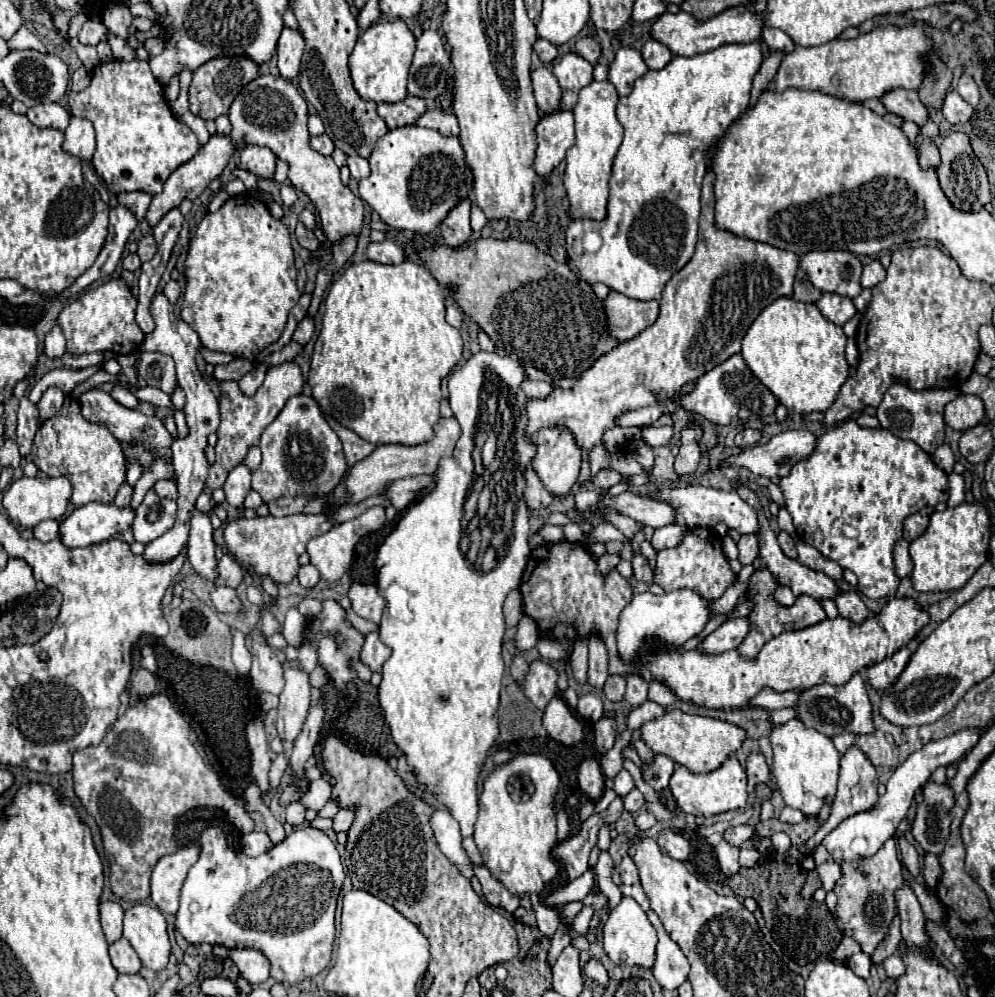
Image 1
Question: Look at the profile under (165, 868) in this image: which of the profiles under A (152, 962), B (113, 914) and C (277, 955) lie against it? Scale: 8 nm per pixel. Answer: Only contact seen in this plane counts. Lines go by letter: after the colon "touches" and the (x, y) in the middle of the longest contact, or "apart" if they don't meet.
A: touches (157, 907)
B: apart
C: touches (186, 875)

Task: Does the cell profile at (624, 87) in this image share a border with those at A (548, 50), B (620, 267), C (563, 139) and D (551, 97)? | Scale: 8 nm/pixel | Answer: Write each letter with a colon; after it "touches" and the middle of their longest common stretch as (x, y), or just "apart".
A: apart
B: touches (633, 83)
C: apart
D: apart

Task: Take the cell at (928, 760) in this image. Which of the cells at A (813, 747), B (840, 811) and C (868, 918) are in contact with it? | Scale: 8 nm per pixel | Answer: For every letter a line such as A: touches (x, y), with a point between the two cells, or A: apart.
A: apart
B: touches (849, 816)
C: touches (879, 849)

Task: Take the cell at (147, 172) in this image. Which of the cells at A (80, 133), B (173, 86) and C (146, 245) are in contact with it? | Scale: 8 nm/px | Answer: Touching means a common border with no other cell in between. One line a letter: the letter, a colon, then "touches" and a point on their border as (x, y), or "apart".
A: touches (94, 132)
B: touches (164, 97)
C: apart

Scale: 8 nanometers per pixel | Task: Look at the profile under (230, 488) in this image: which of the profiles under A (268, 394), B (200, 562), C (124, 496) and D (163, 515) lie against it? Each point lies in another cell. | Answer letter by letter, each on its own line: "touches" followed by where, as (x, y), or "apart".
A: touches (229, 472)
B: apart
C: apart
D: apart

